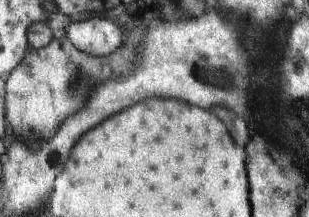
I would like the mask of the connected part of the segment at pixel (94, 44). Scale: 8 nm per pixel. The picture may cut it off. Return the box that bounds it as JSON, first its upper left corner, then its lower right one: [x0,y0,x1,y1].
[67,17,122,57]

